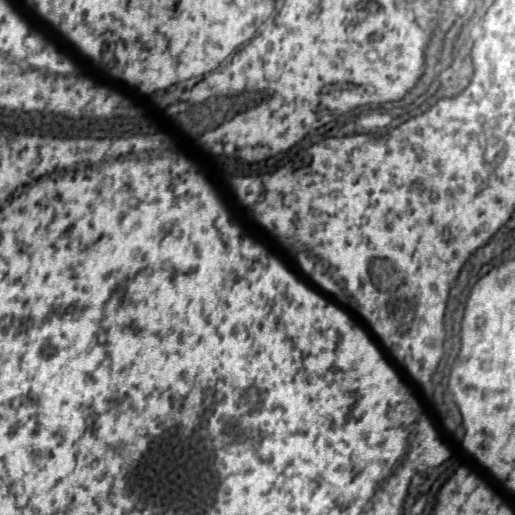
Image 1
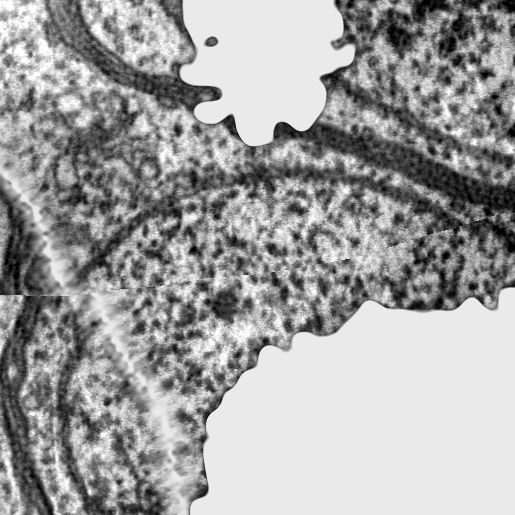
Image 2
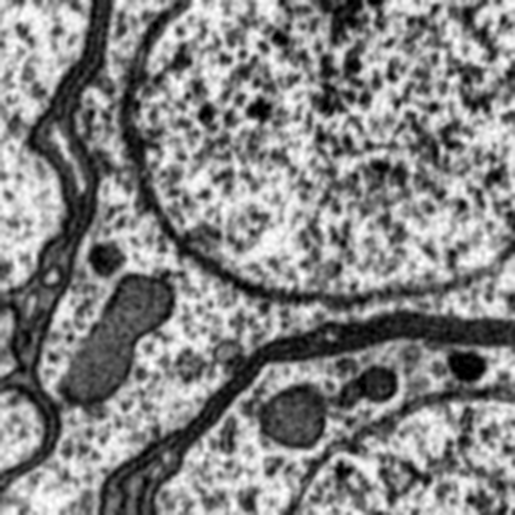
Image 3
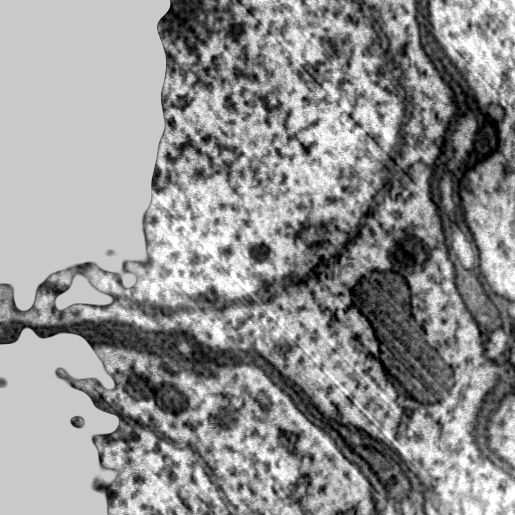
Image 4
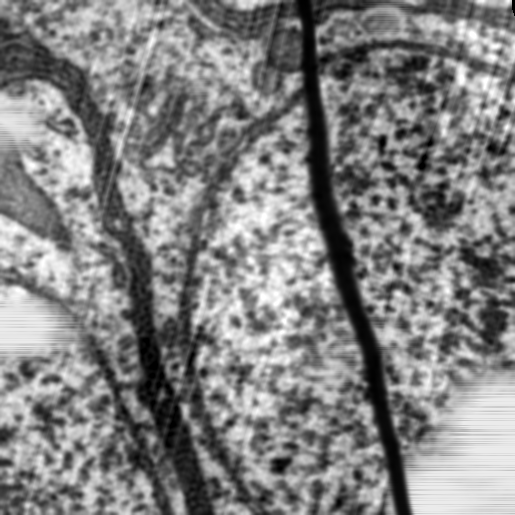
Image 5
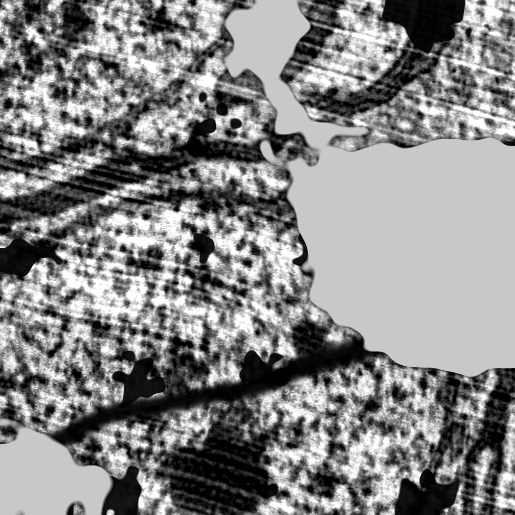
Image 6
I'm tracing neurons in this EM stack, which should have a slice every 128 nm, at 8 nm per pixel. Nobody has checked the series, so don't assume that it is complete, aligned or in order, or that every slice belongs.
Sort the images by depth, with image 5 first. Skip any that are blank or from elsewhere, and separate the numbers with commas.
5, 2, 6, 1, 4, 3

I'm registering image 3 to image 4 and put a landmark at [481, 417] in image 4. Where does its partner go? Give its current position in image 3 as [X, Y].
[33, 417]

